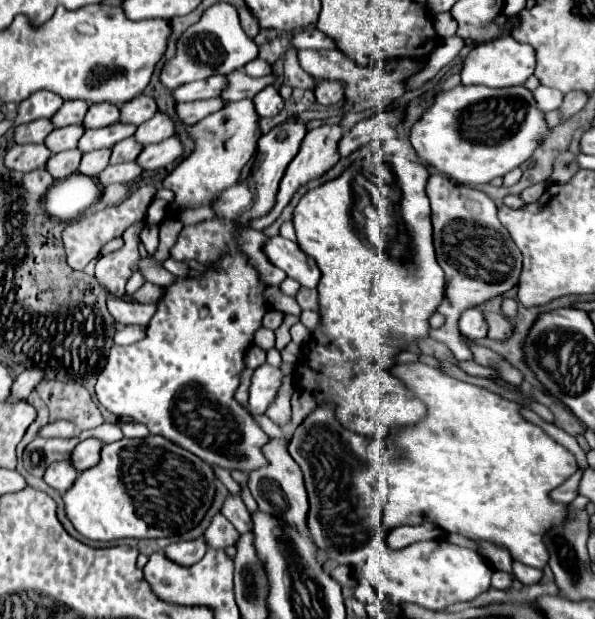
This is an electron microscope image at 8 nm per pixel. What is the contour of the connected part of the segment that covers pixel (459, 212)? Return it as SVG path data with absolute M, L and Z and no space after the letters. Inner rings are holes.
M432 174L426 192L432 204L436 258L446 274L444 302L438 306L438 312L446 318L446 322L442 328L430 328L428 337L444 342L456 360L472 360L472 352L458 332L458 318L464 310L506 294L512 286L516 286L522 270L522 254L518 246L514 246L510 232L498 222L494 200L482 190L450 182L450 178L442 174Z

